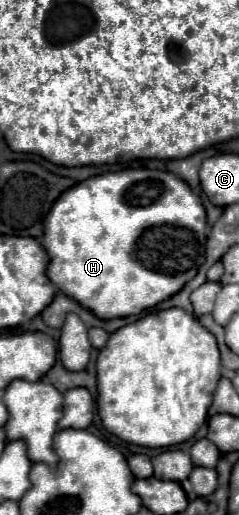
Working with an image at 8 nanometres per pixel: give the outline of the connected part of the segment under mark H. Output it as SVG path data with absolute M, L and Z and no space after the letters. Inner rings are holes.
M124 169L90 177L66 189L44 221L44 247L50 257L50 281L102 321L140 315L176 295L204 263L204 245L206 211L190 187L168 171Z

